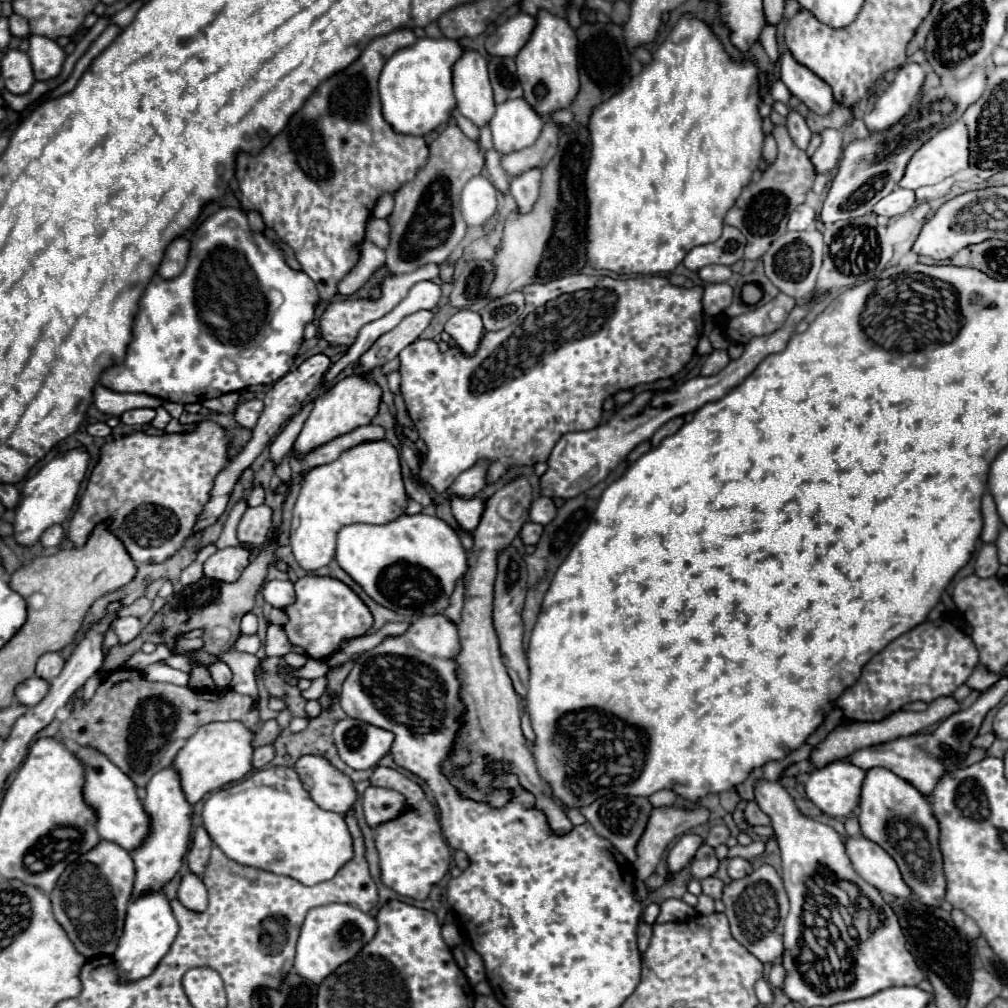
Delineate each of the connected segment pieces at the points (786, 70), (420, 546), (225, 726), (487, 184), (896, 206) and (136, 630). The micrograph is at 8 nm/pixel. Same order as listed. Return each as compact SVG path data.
M783 51L779 69L781 81L811 111L815 111L817 115L829 115L835 109L837 103L833 99L831 87L825 81L821 81L813 71L809 71L805 65L797 63L789 51Z
M403 515L387 525L353 523L337 535L337 563L373 601L405 617L437 615L449 605L455 583L467 573L467 551L445 521L431 515Z
M215 721L199 727L173 761L173 767L181 773L181 787L191 805L195 805L205 793L243 779L253 769L253 735L255 733L241 721Z
M485 175L473 177L461 195L461 211L469 227L485 225L497 211L497 189Z
M895 189L893 193L889 193L887 197L883 197L873 211L877 215L885 215L885 217L895 217L901 215L905 211L909 211L915 205L915 191L907 191L907 189Z
M123 617L115 623L115 633L121 643L129 643L141 633L141 621L137 617Z

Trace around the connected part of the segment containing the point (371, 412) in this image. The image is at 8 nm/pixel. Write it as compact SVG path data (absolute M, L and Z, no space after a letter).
M353 375L337 381L333 387L329 387L323 395L315 399L313 411L307 423L303 425L299 437L295 439L291 453L297 457L305 457L309 451L329 443L331 439L345 435L361 425L369 425L371 419L377 415L379 401L381 401L381 389L373 381L365 381L363 377L353 377Z

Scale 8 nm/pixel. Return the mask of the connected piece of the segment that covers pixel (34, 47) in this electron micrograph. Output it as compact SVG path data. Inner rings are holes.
M31 35L27 55L31 59L37 81L55 79L61 73L65 51L53 39L43 37L43 35Z

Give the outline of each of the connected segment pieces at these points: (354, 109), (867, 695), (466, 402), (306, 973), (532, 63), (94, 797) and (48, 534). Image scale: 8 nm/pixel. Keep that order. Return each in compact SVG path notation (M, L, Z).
M397 29L375 37L355 63L323 81L305 105L289 119L287 127L257 155L237 155L237 181L241 207L259 211L267 228L272 229L295 251L301 269L317 283L319 299L331 301L337 295L337 283L353 269L361 255L363 229L367 217L381 193L395 193L405 181L411 181L429 157L423 137L395 133L381 117L377 77L385 61L403 47L415 43L411 29Z
M923 621L915 629L903 633L895 641L891 641L875 657L871 657L869 663L865 663L865 667L861 669L861 675L855 681L855 685L847 687L835 699L835 707L839 707L843 711L845 719L851 719L851 721L873 721L875 723L875 721L881 721L881 719L889 717L891 713L899 711L903 705L913 703L917 699L923 699L923 701L931 703L937 697L951 695L961 683L967 681L967 677L973 673L977 663L979 663L977 647L975 647L975 643L971 641L971 637L967 633L957 629L951 621L949 621L949 627L941 625L941 623L933 623L933 621Z
M569 275L569 277L561 277L557 281L549 281L549 283L541 283L541 285L529 285L529 289L523 289L525 295L525 311L521 313L521 317L495 333L485 333L485 337L479 343L479 349L475 351L475 355L465 355L461 353L461 349L451 347L447 353L441 353L437 349L435 341L425 341L425 339L417 339L411 345L407 345L401 353L399 353L399 373L401 373L401 395L405 399L409 417L413 419L419 437L425 441L427 445L427 459L421 461L421 469L419 469L419 479L423 483L433 485L433 489L437 493L443 493L449 489L449 485L457 479L459 473L463 473L465 469L473 467L475 461L479 459L487 459L491 463L489 471L487 471L487 481L493 483L497 481L509 465L535 465L539 461L547 461L555 443L559 441L561 435L569 433L569 431L587 431L599 425L601 421L601 411L603 411L603 401L611 395L615 395L617 391L633 389L639 383L651 383L663 377L673 377L675 373L679 373L685 363L693 357L695 353L695 345L699 341L699 335L703 331L703 307L701 307L701 293L703 287L677 287L671 285L667 277L663 275L639 275L639 277L631 277L631 279L613 279L613 277L605 277L605 275Z
M329 903L323 907L315 907L307 913L301 927L295 953L295 971L313 983L321 983L329 973L333 973L333 969L355 957L363 949L363 945L373 939L375 931L377 921L369 913L363 913L353 905Z
M537 13L537 25L531 39L515 57L517 77L523 87L525 101L541 115L547 117L573 103L579 77L577 77L577 37L571 25L553 13Z
M79 747L77 757L85 765L83 797L97 811L97 817L99 817L97 819L97 831L99 831L101 839L117 843L129 853L135 851L149 835L149 815L145 813L141 799L137 797L135 783L97 749Z
M53 525L53 527L49 527L49 529L43 533L41 545L43 545L45 549L55 549L55 547L59 547L59 543L61 543L63 537L65 537L63 527L61 527L61 525Z

